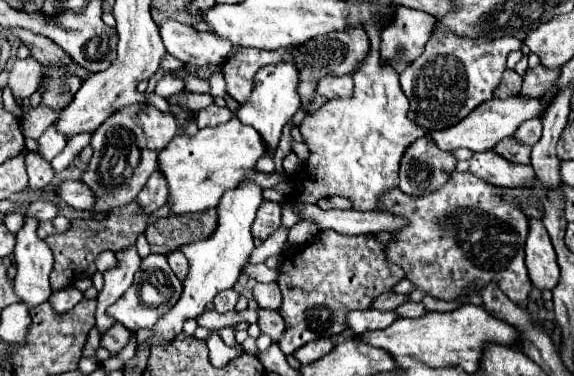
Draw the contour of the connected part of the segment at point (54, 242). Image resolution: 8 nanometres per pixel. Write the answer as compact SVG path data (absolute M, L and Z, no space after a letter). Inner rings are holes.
M128 203L120 209L110 211L104 219L76 219L76 221L72 221L70 231L66 231L62 235L48 237L46 243L54 253L54 269L50 273L52 291L64 289L78 279L92 277L96 273L94 259L98 253L102 253L106 249L120 251L124 247L136 245L136 237L140 233L144 233L144 229L146 229L146 219L148 219L148 215L142 213L136 203Z

